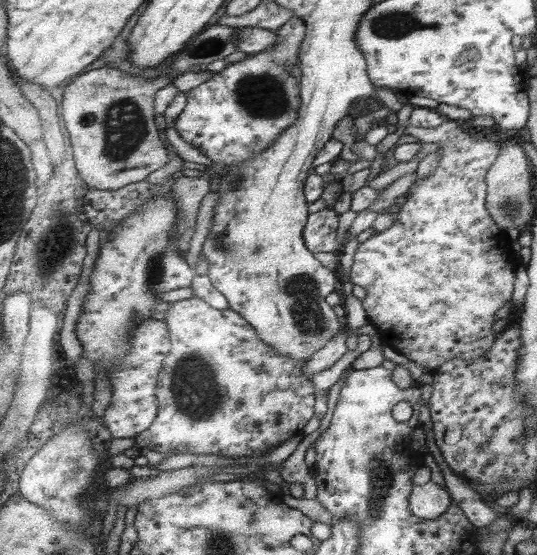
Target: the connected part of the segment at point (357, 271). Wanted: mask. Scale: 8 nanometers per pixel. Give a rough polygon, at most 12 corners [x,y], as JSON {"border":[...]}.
{"border":[[464,121],[350,281],[436,372],[499,337],[518,253],[487,207],[502,150]]}

